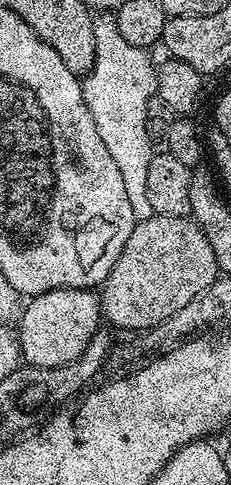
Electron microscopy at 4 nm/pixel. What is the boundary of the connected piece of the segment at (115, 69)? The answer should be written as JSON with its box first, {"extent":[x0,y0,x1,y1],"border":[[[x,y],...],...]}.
{"extent":[82,17,158,220],"border":[[[98,17],[94,21],[96,33],[96,61],[92,70],[85,72],[82,79],[84,101],[88,105],[88,113],[92,113],[92,121],[96,121],[96,133],[100,133],[100,141],[112,153],[112,161],[116,161],[121,175],[124,176],[124,189],[128,192],[128,201],[132,201],[132,213],[135,220],[146,219],[154,214],[152,205],[148,205],[148,161],[155,155],[150,134],[146,132],[148,117],[148,101],[158,90],[158,72],[155,60],[150,60],[145,50],[136,45],[128,45],[124,37],[120,37],[120,29],[116,29],[113,18]]]}

